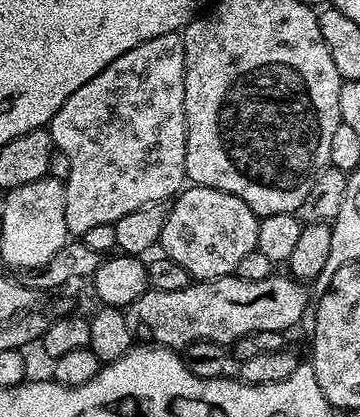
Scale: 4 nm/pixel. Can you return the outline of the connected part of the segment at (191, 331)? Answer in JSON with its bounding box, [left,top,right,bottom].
[126,271,309,351]

